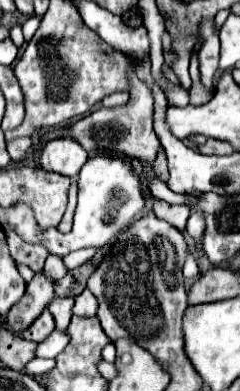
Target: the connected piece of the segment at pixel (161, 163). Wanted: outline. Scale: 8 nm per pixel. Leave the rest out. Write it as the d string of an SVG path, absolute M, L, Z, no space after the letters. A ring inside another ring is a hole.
M161 146L161 150L159 150L159 154L157 154L157 160L153 162L153 172L155 172L155 176L157 176L159 180L167 182L167 178L169 178L169 170L167 170L167 156L165 156L163 146Z

